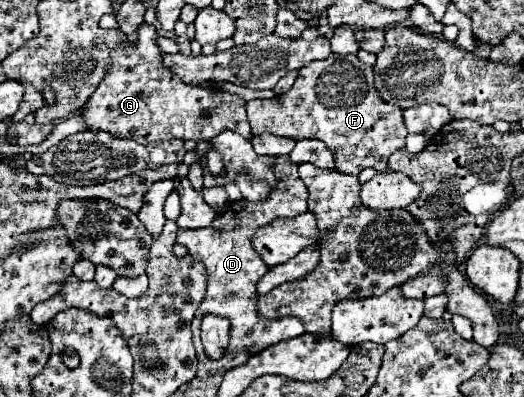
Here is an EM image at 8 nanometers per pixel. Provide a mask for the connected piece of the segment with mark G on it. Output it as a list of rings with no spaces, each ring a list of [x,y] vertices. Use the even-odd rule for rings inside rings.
[[[142,24],[138,28],[136,46],[124,42],[112,52],[110,70],[80,112],[86,130],[104,130],[116,138],[130,138],[144,146],[148,142],[172,138],[210,142],[210,138],[216,138],[222,130],[238,132],[250,140],[252,130],[246,120],[244,98],[218,88],[184,84],[176,74],[164,68],[156,38],[156,28],[150,24]]]

